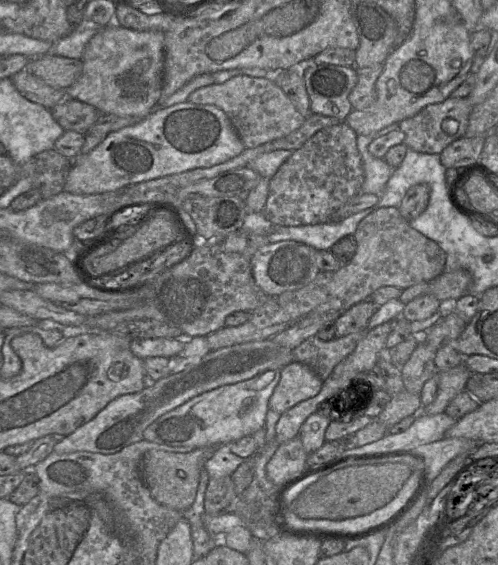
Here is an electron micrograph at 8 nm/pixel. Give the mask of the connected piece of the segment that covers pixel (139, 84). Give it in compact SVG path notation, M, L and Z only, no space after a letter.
M113 22L87 43L80 77L65 91L67 97L95 107L102 114L145 117L160 99L165 60L164 32L123 28Z

